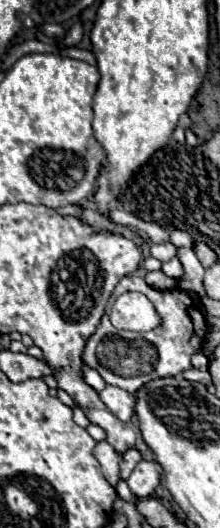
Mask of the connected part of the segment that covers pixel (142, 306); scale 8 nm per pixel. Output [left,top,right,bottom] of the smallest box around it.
[109,294,161,332]

